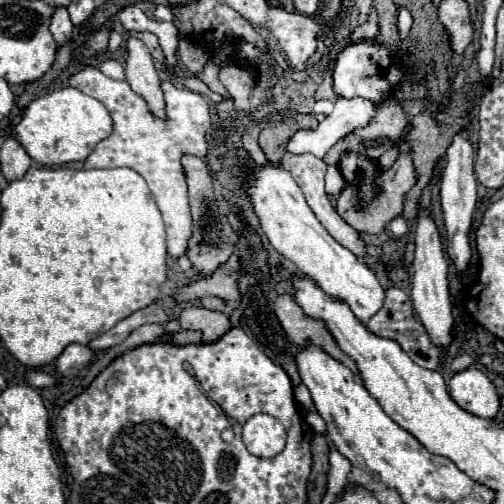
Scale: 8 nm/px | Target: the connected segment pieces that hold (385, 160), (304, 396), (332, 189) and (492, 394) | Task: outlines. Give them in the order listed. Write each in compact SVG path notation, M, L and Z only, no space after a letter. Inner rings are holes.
M393 146L391 150L387 150L387 152L379 158L379 166L381 166L381 170L389 170L391 164L397 160L397 156L399 156L399 146Z
M299 384L299 386L295 388L295 398L297 398L309 412L315 412L315 406L313 406L313 402L311 402L311 394L309 394L309 390L307 390L305 384Z
M329 166L329 168L327 168L325 182L327 182L327 184L325 184L327 194L339 194L339 192L343 190L343 186L345 186L345 180L343 180L343 176L341 176L341 172L339 172L337 166Z
M467 368L463 372L457 372L453 374L447 386L451 398L463 410L481 418L493 418L497 414L499 410L497 390L481 370Z

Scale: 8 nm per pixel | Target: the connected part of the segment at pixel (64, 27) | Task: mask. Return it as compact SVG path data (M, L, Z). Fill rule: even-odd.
M57 6L55 14L51 14L51 26L49 26L51 34L55 36L55 42L61 46L65 44L71 34L73 34L73 24L69 20L69 12L65 6Z

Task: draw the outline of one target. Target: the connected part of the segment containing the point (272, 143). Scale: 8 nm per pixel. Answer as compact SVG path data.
M287 111L287 118L282 119L282 124L276 127L266 127L259 134L259 146L263 148L267 160L275 166L281 164L281 158L285 156L287 138L295 134L295 130L313 130L319 122L315 116L294 116Z

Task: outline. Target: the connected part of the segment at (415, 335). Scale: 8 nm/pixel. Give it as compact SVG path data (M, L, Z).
M387 288L385 290L385 302L383 302L383 308L367 322L367 328L381 336L381 338L391 338L395 342L401 344L401 348L409 354L409 358L413 362L417 362L419 366L423 368L429 368L429 370L437 370L441 368L441 352L439 348L431 342L425 326L415 318L413 314L413 306L411 306L411 298L399 290L399 288Z

